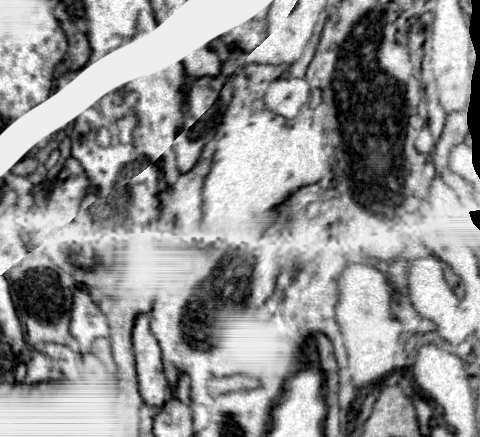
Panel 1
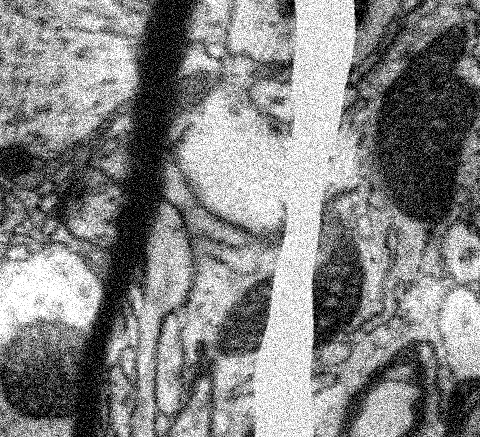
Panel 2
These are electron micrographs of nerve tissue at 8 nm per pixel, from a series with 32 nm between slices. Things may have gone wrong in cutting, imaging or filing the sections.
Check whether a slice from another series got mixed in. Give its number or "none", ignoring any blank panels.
none

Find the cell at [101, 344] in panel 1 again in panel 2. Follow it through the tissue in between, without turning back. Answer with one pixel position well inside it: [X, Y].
[127, 361]

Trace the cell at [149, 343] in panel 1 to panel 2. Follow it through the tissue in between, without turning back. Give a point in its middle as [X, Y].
[168, 379]

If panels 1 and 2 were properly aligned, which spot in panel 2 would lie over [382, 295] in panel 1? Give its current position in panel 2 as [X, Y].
[478, 310]

